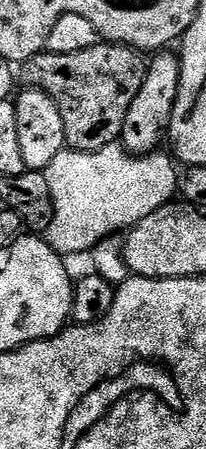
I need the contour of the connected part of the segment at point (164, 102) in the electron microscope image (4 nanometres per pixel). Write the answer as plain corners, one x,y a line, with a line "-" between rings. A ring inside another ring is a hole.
160,52
156,59
148,62
146,80
142,80
142,88
138,88
138,96
134,96
134,104
130,104
130,112
126,112
126,124
122,124
119,141
129,154
145,156
157,153
160,146
165,145
172,129
172,113
178,100
180,87
180,60
175,53

